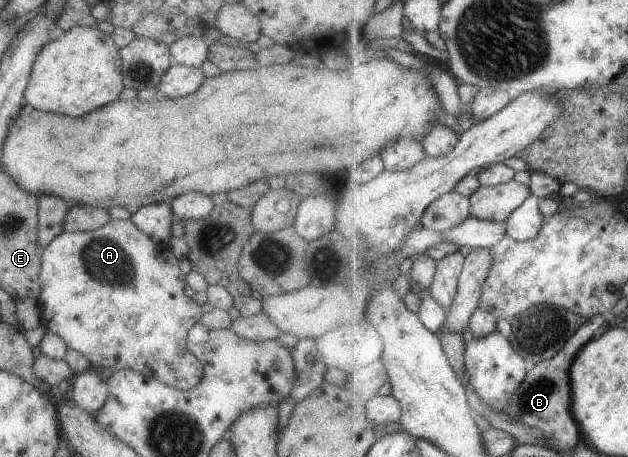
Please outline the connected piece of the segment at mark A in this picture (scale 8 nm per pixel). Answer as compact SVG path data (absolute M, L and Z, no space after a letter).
M111 218L104 226L98 227L96 230L62 232L42 251L39 274L41 291L36 299L41 308L42 325L48 331L62 337L68 348L73 348L76 352L82 352L89 362L93 366L98 366L98 368L110 368L113 371L130 369L178 390L194 388L200 382L203 375L203 364L194 356L193 352L190 352L187 345L187 336L189 330L200 321L203 312L201 306L184 293L184 287L187 285L186 275L178 267L180 261L174 256L169 245L154 242L154 239L144 234L131 219Z

